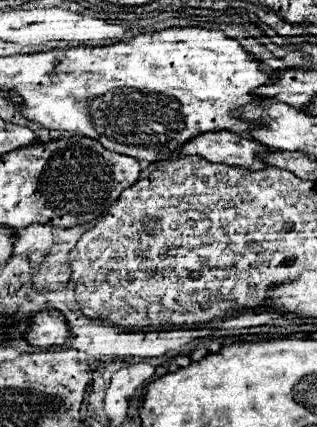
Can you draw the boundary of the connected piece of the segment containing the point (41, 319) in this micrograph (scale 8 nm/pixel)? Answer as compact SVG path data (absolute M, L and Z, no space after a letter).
M41 310L39 314L29 318L31 328L27 330L25 338L31 346L49 348L49 346L63 346L69 342L69 322L59 310Z

